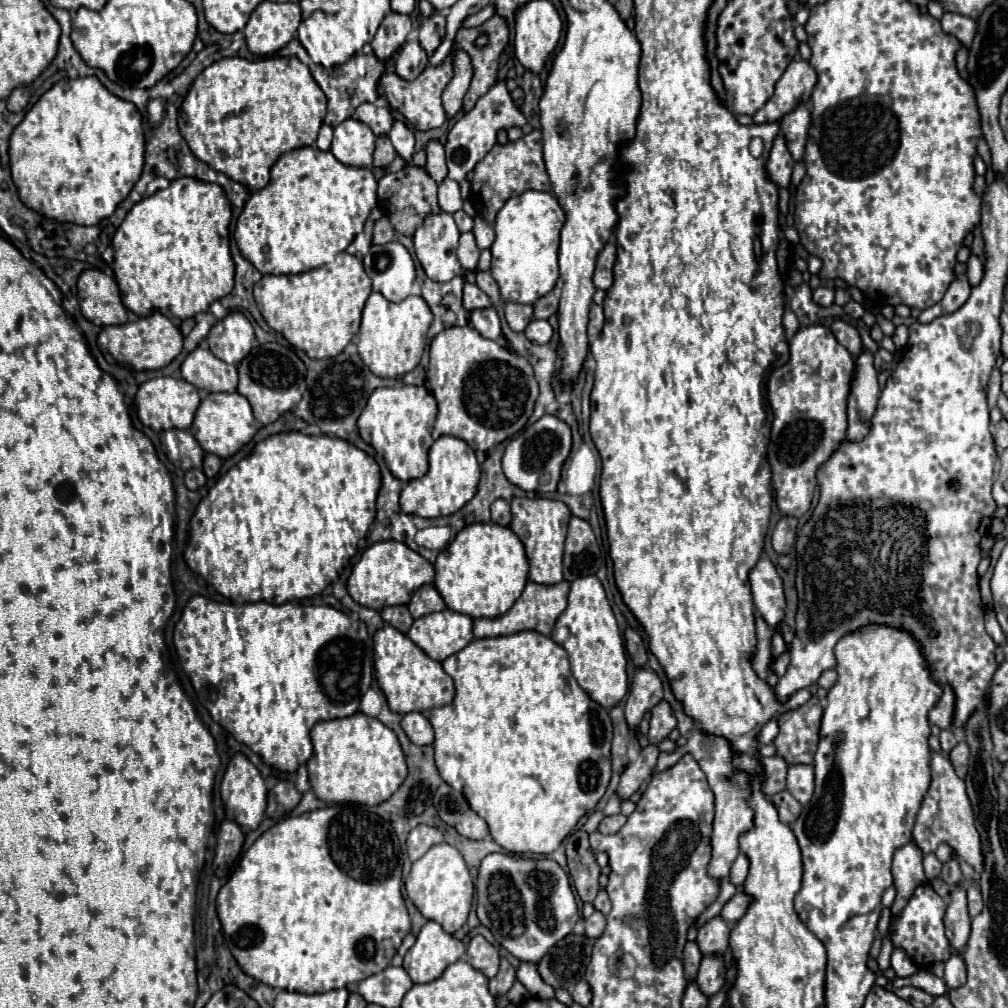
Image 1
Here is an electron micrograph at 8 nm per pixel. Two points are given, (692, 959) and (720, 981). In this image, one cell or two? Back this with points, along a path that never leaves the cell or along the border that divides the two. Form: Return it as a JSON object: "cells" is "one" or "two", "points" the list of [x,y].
{"cells":"two","points":[[694,983],[703,957]]}

